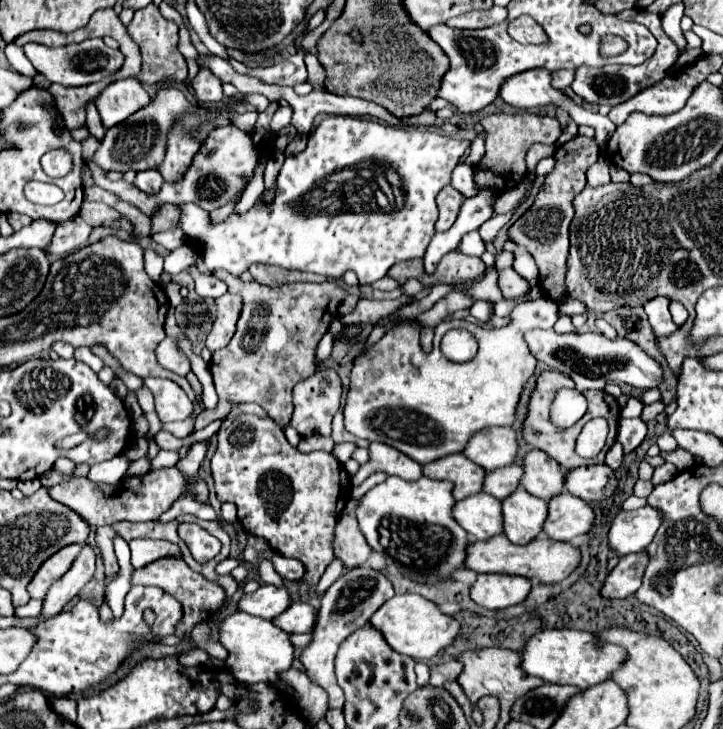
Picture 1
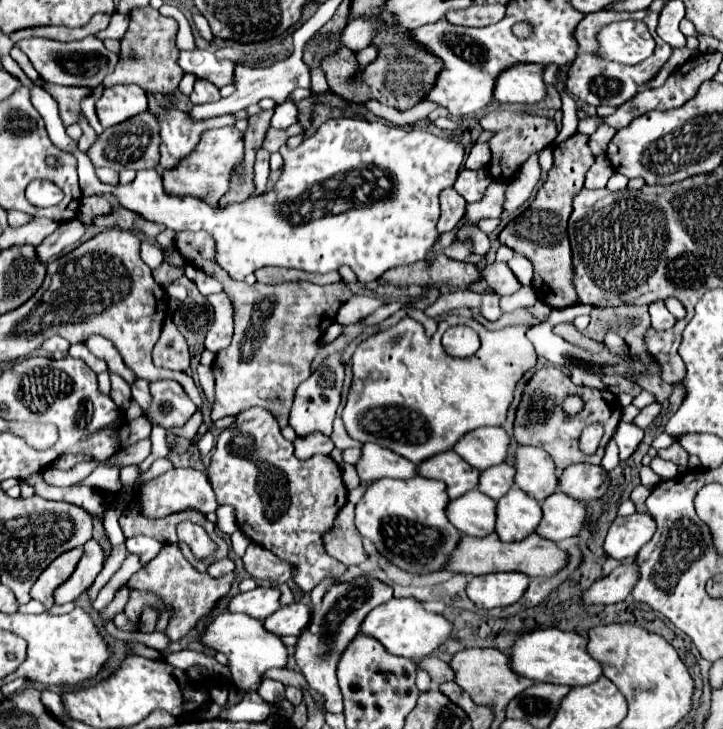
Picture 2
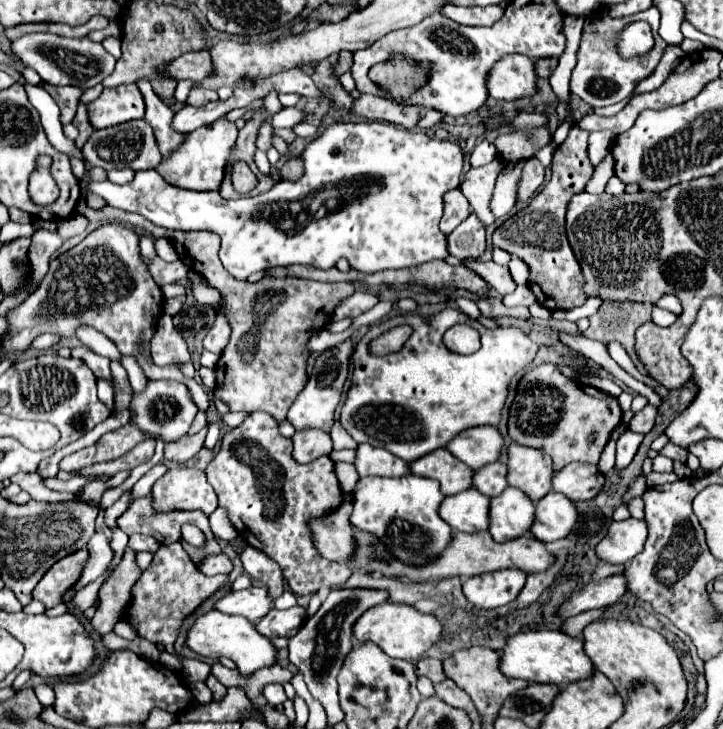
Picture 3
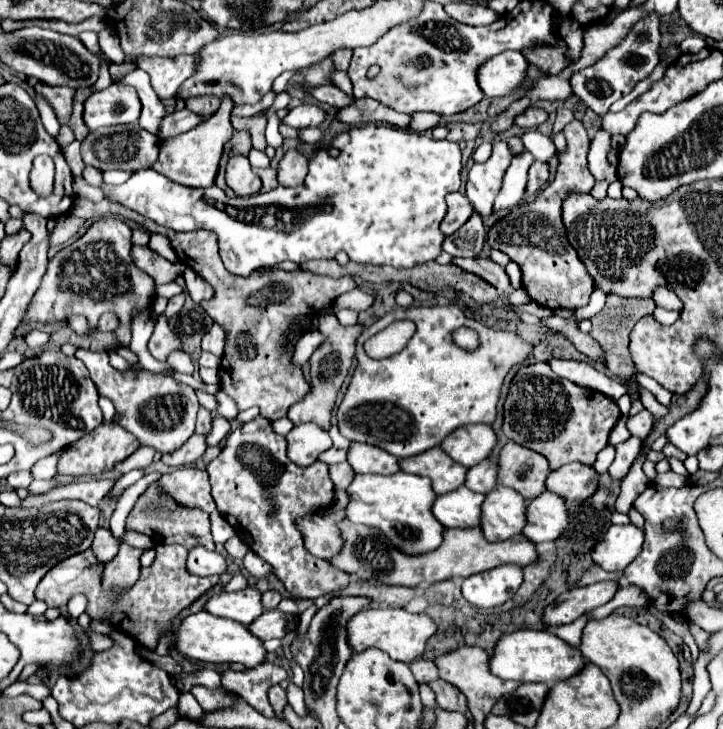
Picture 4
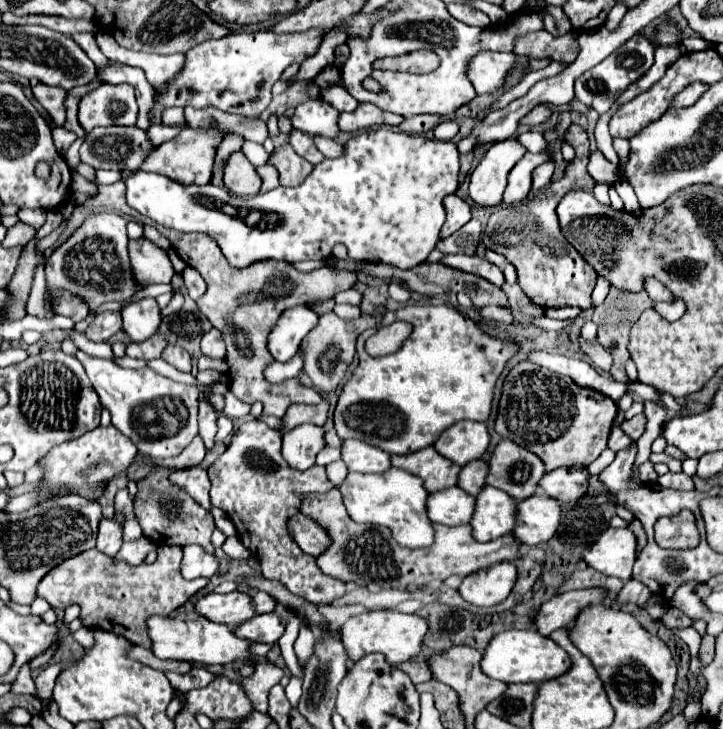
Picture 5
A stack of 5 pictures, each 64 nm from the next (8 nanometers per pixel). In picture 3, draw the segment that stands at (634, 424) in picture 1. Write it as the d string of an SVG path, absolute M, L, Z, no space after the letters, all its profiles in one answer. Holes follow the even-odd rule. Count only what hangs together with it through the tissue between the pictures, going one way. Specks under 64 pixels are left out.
M626 430L626 434L622 434L620 438L618 438L618 450L616 450L616 470L624 470L630 462L632 462L632 458L636 456L636 452L638 452L638 446L642 444L644 436L640 436L640 434L636 434L636 432L630 432L630 430Z

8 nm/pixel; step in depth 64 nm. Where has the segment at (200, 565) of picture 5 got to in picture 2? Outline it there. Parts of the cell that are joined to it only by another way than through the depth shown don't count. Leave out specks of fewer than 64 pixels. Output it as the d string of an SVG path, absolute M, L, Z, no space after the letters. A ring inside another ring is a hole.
M222 558L222 560L214 560L206 572L210 576L224 576L224 574L230 574L232 570L234 570L234 562L230 558Z

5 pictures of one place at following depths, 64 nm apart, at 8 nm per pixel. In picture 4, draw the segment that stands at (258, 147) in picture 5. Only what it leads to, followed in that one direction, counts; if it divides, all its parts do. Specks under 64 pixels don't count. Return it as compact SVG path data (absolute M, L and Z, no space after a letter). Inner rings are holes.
M256 148L250 150L248 160L250 160L250 164L252 164L254 168L266 168L266 166L270 166L270 158L266 156L266 152L260 152L260 150L256 150Z

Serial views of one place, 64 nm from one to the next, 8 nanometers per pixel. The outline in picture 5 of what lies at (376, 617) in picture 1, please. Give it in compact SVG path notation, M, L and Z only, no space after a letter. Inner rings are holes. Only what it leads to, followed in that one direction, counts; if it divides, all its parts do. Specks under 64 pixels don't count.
M374 610L352 616L340 628L340 638L346 648L346 654L352 662L358 662L366 654L384 654L388 664L400 664L414 658L420 652L422 638L428 632L428 624L416 614L400 614L394 610Z

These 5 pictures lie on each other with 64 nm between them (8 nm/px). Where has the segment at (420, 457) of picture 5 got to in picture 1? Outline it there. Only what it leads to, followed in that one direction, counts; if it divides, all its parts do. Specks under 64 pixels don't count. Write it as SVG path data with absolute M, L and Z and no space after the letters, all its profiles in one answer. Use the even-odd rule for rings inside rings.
M464 454L444 456L444 460L434 460L432 464L422 466L424 476L432 480L448 480L454 484L454 498L462 500L470 494L476 494L482 490L484 470L476 464L472 464Z

